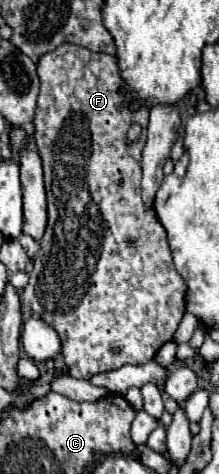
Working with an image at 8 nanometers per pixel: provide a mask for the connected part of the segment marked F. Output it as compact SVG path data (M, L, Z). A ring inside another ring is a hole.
M59 45L55 51L45 53L37 63L37 75L41 81L41 91L37 97L37 111L33 117L35 133L33 141L39 151L39 157L43 161L43 177L45 177L45 191L47 191L47 209L49 209L49 223L45 229L45 235L41 239L39 253L33 261L33 271L29 277L29 285L21 293L21 307L23 311L43 319L49 323L61 337L61 353L65 357L65 365L69 369L69 375L75 379L89 379L95 373L113 371L123 365L143 365L155 357L159 347L173 339L183 315L185 315L185 295L187 295L187 283L183 283L183 277L175 271L171 249L167 243L167 231L163 231L163 225L159 223L155 211L147 207L141 199L141 153L143 143L147 141L147 123L149 123L149 107L141 99L129 99L125 95L125 81L119 71L119 63L115 57L107 53L93 53L79 45ZM131 123L139 123L143 127L139 139L135 143L127 143L127 131Z

